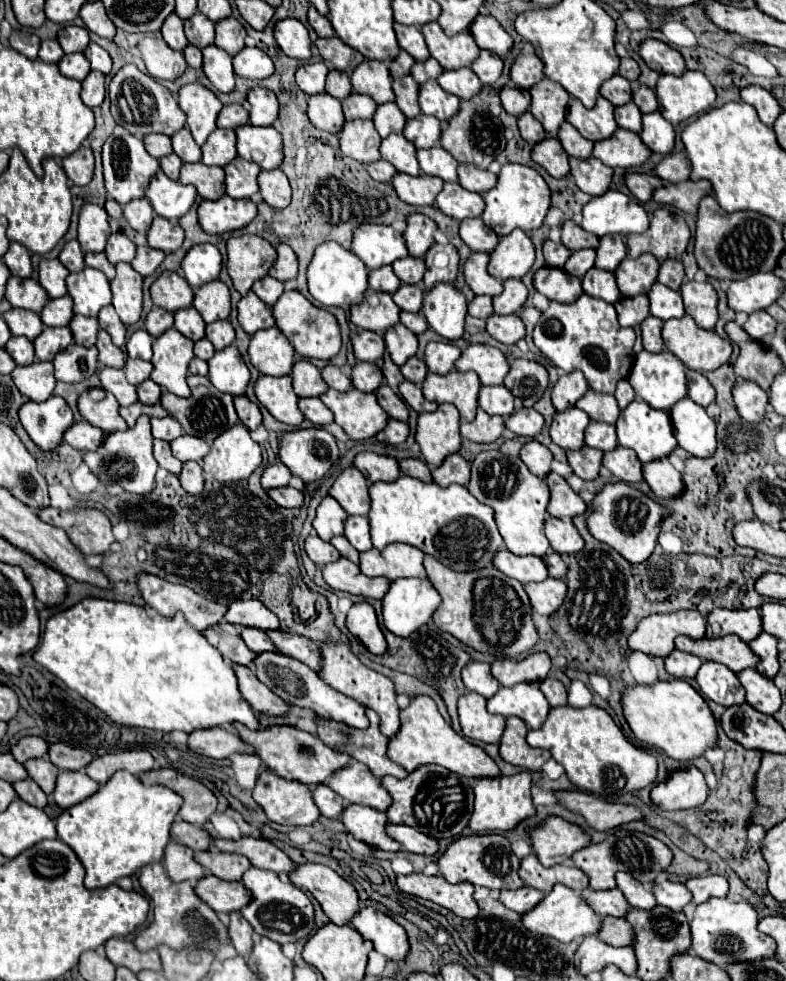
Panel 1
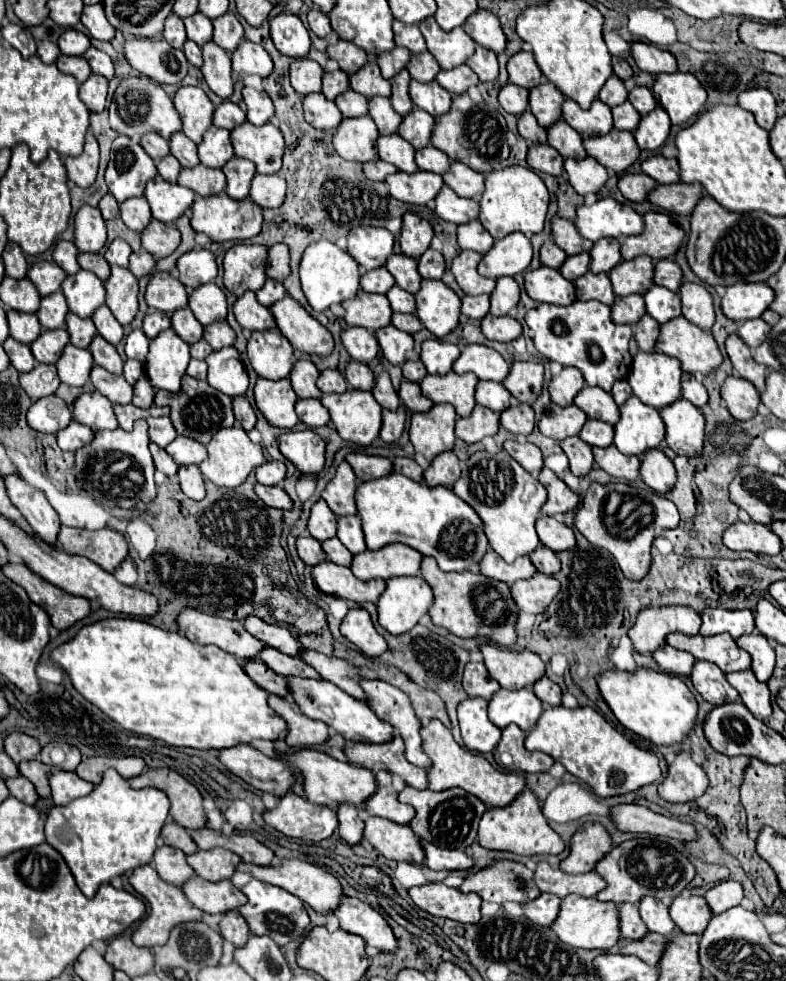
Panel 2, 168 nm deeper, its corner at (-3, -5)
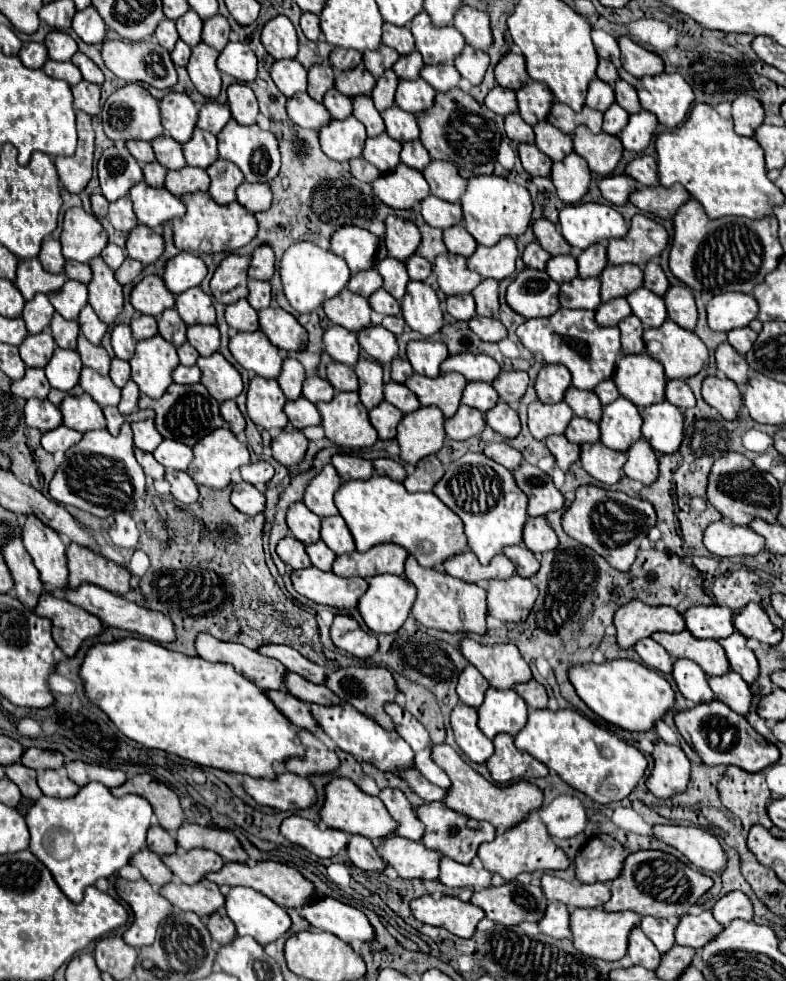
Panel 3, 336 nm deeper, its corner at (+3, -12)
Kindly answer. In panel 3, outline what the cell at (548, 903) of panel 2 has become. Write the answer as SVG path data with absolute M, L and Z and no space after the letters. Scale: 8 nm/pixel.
M551 902L547 906L545 918L539 922L539 928L543 934L549 934L551 938L571 938L569 930L569 908L561 902Z

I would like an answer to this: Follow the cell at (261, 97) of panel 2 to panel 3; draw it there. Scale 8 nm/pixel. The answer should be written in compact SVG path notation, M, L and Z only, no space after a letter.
M231 84L227 88L227 96L229 96L229 108L231 108L231 116L239 122L239 124L255 124L255 118L259 114L259 106L257 106L257 98L253 94L253 90L245 84Z

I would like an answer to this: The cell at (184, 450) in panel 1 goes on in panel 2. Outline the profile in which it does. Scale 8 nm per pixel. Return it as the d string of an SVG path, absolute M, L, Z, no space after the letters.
M179 435L173 443L169 443L167 451L179 465L189 465L189 463L199 465L203 459L207 459L207 447L201 445L199 441L187 439L183 435Z

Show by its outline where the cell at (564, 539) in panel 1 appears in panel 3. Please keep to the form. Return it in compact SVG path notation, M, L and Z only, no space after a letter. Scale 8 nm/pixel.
M527 518L523 530L523 544L533 554L543 554L557 548L557 536L553 528L545 522L545 518Z

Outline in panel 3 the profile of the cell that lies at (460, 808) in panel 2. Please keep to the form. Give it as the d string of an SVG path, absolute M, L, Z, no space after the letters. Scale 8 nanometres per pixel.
M429 802L429 804L423 804L417 808L417 816L419 820L425 824L425 836L423 836L423 844L431 850L439 850L443 856L455 860L455 862L461 862L461 864L469 864L475 854L477 854L477 848L483 844L483 842L491 842L495 838L495 828L489 824L489 822L483 822L481 824L481 830L469 830L465 824L467 824L467 818L461 816L459 812L447 808L443 802Z

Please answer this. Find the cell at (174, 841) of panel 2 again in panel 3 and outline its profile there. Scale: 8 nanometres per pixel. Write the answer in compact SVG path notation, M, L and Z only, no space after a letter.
M153 824L147 834L147 848L163 856L163 854L173 854L177 850L177 844L167 830L163 830L159 824Z

